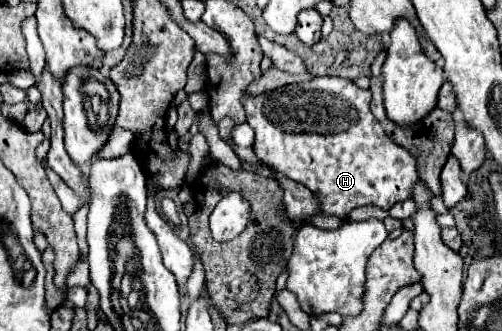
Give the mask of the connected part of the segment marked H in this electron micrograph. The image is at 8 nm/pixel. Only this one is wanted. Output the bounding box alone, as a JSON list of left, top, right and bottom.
[244,76,418,218]

